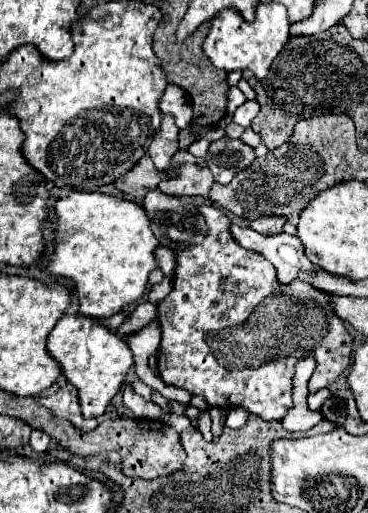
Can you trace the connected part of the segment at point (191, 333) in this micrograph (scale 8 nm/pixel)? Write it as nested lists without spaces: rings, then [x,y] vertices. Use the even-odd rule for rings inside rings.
[[[200,207],[200,213],[204,215],[206,223],[208,223],[208,237],[204,241],[204,245],[196,245],[192,249],[184,249],[184,251],[176,251],[178,257],[178,267],[174,273],[174,287],[172,291],[158,303],[158,325],[162,329],[162,343],[160,343],[160,351],[158,351],[158,371],[160,377],[164,379],[164,383],[169,386],[186,389],[190,395],[200,395],[206,399],[206,403],[210,407],[246,407],[250,413],[262,417],[264,421],[274,421],[274,419],[282,419],[290,409],[292,409],[292,383],[294,383],[294,369],[296,363],[308,355],[312,355],[316,359],[316,371],[308,381],[308,393],[316,393],[328,385],[332,385],[350,365],[350,353],[352,353],[352,337],[344,325],[344,321],[340,321],[340,317],[336,317],[336,313],[332,313],[332,307],[328,305],[328,299],[332,299],[330,293],[324,293],[322,289],[316,289],[304,281],[292,281],[290,285],[282,285],[276,279],[276,267],[260,253],[244,249],[230,233],[230,225],[232,221],[216,207]]]

